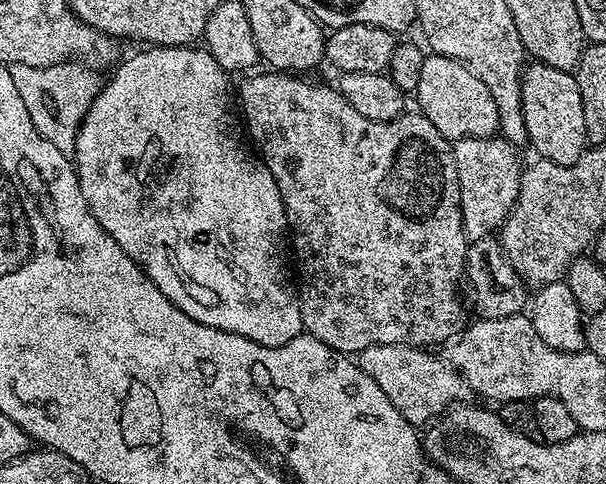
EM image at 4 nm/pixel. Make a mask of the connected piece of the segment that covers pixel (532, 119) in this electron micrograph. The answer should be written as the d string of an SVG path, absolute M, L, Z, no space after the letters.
M538 63L528 64L523 71L521 103L523 104L525 131L530 148L535 148L539 152L536 154L545 161L552 161L558 165L577 163L588 148L588 144L585 135L585 110L581 107L581 91L577 87L574 72Z

